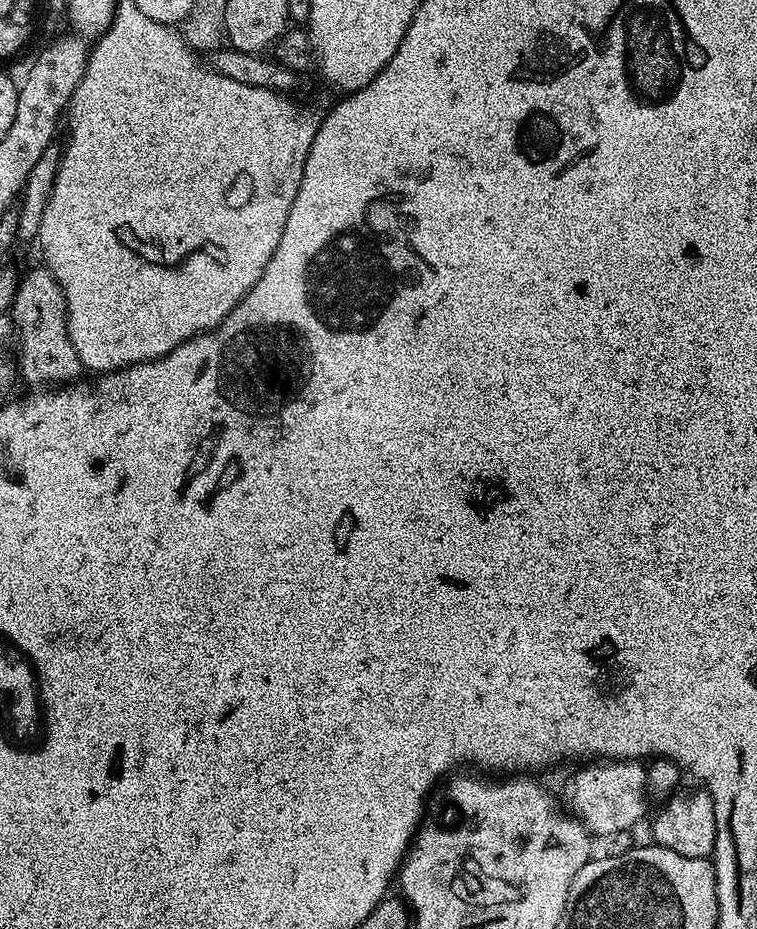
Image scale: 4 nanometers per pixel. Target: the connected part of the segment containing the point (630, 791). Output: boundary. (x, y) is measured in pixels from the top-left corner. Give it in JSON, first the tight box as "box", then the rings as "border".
{"box":[563,760,650,837],"border":[[[609,760],[588,762],[568,780],[564,788],[563,803],[593,837],[616,836],[628,832],[644,816],[644,807],[650,804],[647,774],[643,763],[635,760]]]}

